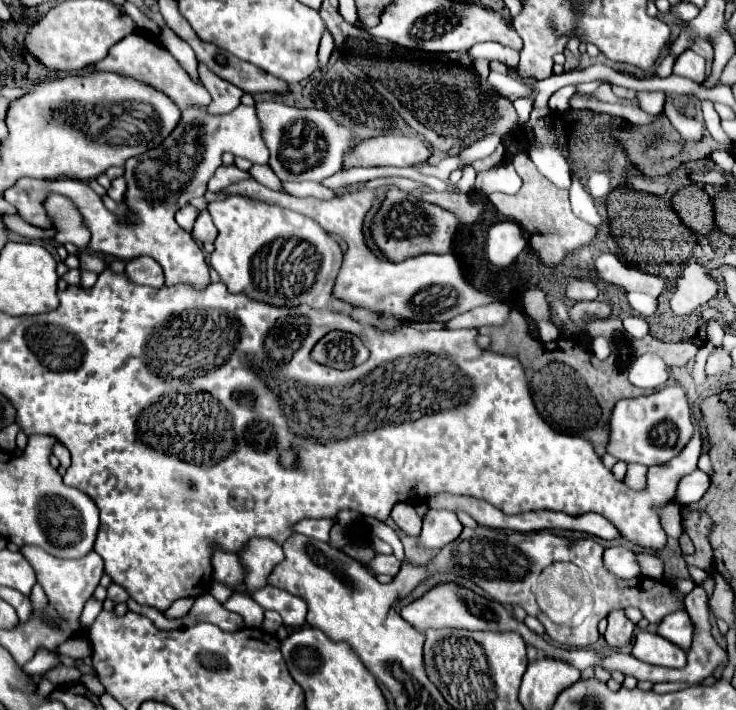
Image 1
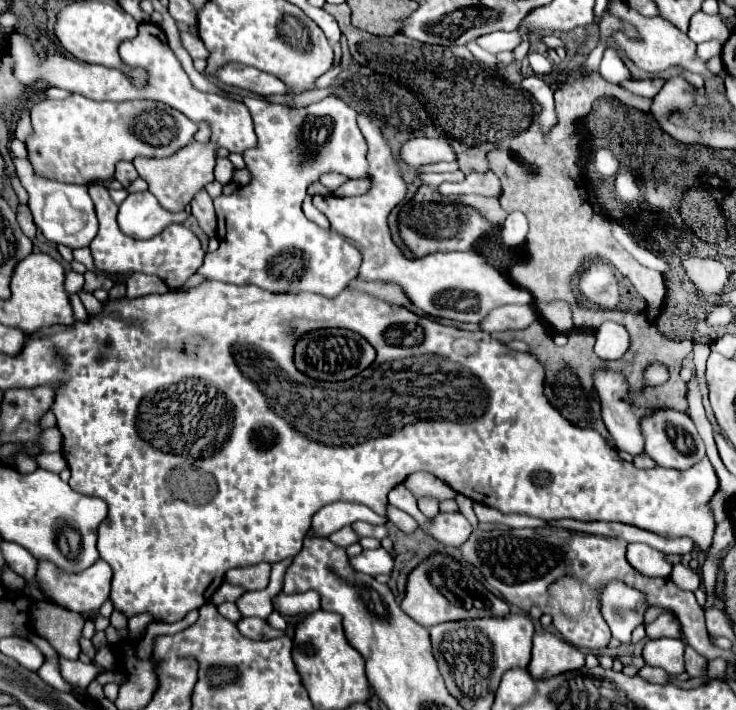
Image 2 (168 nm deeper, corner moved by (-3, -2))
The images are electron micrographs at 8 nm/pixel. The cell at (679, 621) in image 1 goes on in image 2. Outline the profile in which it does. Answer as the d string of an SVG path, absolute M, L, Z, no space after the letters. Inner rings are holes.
M671 613L659 615L653 623L645 625L645 631L647 631L649 639L661 639L661 637L675 637L677 639L677 637L681 637L679 623Z

